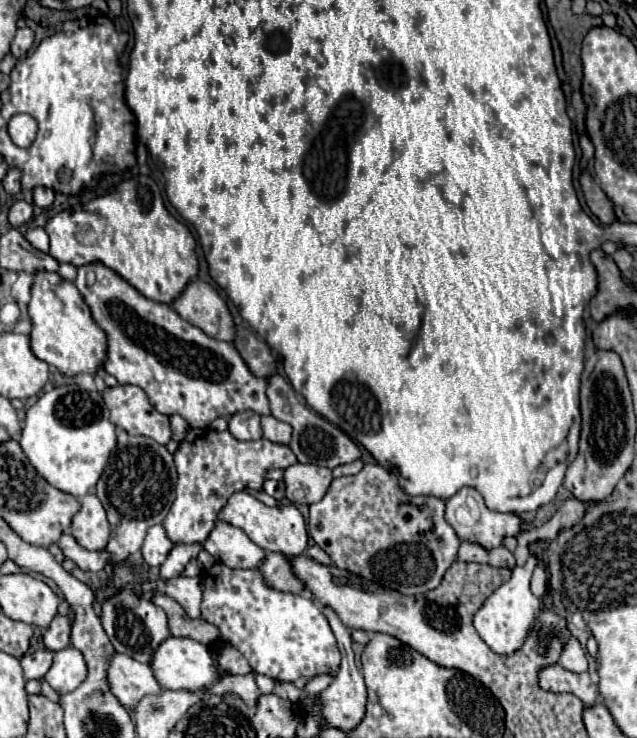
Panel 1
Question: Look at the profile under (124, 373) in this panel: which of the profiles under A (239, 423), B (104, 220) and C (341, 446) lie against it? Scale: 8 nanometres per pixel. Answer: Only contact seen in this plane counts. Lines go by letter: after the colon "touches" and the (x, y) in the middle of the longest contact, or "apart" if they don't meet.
A: touches (246, 410)
B: touches (125, 280)
C: touches (267, 396)

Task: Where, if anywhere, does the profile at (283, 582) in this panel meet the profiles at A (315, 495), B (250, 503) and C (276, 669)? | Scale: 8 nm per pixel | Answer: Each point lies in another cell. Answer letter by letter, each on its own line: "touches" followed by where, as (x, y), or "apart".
A: apart
B: touches (277, 552)
C: touches (275, 588)

